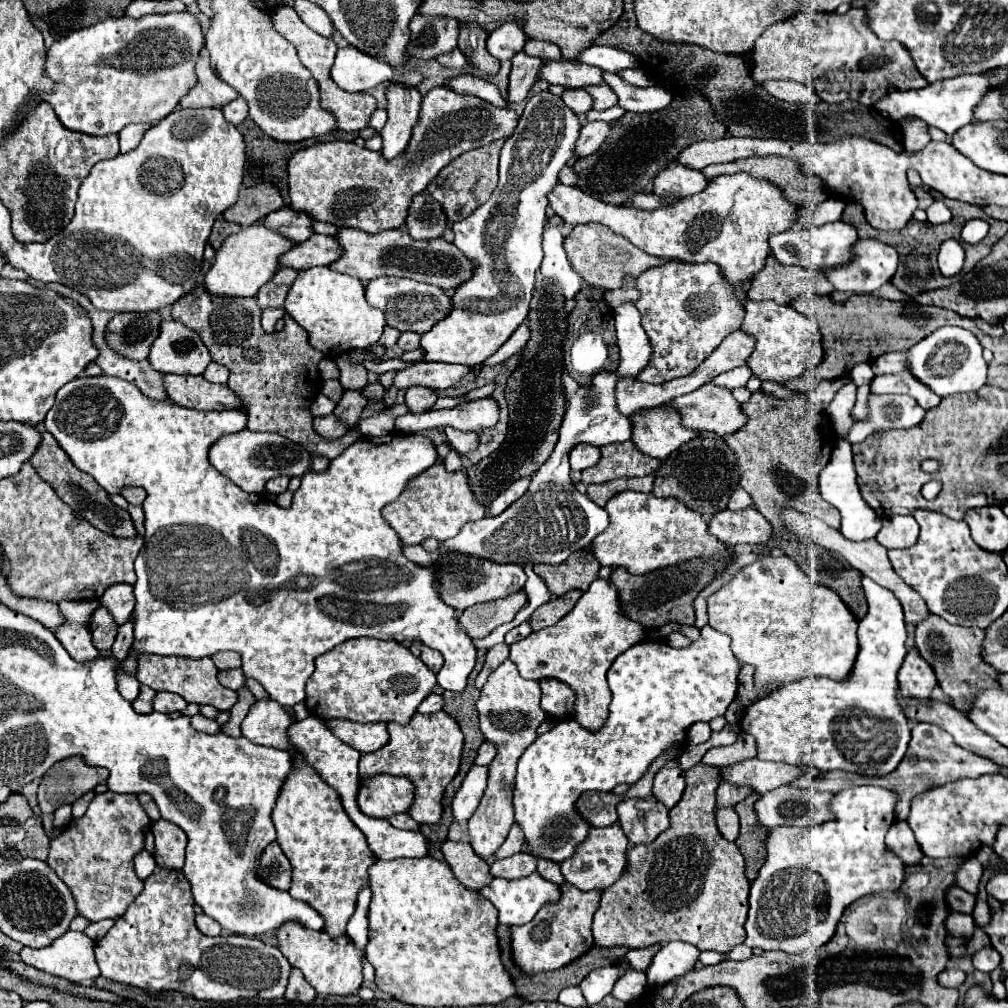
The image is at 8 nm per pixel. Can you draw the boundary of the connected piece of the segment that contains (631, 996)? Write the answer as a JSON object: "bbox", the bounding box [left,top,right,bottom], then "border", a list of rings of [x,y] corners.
{"bbox":[613,969,647,1003],"border":[[[627,969],[627,971],[623,973],[623,977],[615,983],[613,995],[615,995],[617,999],[629,1003],[629,1001],[635,1001],[639,995],[643,995],[645,985],[647,985],[647,979],[645,979],[645,973],[643,973],[643,971]]]}

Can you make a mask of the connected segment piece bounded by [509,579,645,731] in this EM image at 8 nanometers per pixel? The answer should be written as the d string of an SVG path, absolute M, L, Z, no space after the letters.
M595 579L581 595L575 607L553 627L533 631L529 637L511 645L509 659L517 665L525 679L557 679L567 683L575 693L573 719L587 731L597 731L609 715L611 691L607 685L607 669L617 655L639 643L645 629L619 613L619 595L607 579Z

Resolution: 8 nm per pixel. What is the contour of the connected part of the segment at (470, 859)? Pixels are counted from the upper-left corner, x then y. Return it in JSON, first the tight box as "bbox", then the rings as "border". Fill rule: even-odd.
{"bbox":[441,841,493,889],"border":[[[445,841],[441,847],[445,861],[453,869],[455,877],[469,889],[483,889],[483,885],[489,885],[493,875],[489,873],[489,863],[485,863],[469,843],[453,843]]]}

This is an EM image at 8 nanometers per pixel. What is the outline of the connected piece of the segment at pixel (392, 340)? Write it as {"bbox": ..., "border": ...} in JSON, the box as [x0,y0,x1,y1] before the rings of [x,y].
{"bbox":[379,327,399,347],"border":[[[385,327],[385,331],[383,331],[383,335],[381,335],[381,339],[379,339],[379,343],[381,345],[385,345],[385,347],[393,347],[395,343],[397,343],[397,339],[399,339],[399,331],[395,329],[395,327]]]}

